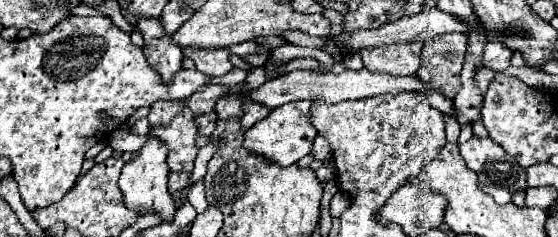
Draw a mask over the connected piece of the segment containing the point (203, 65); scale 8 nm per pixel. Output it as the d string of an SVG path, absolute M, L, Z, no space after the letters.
M187 48L187 52L183 54L191 58L195 62L195 68L207 76L223 76L233 68L233 64L229 62L227 48L219 48L219 50Z

